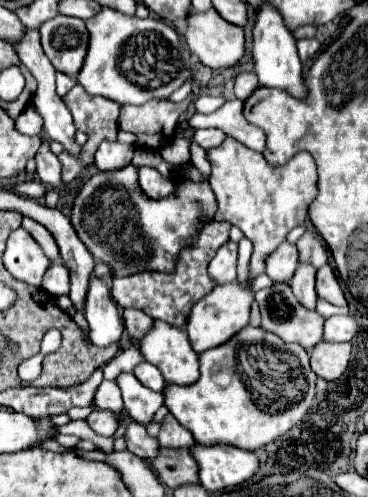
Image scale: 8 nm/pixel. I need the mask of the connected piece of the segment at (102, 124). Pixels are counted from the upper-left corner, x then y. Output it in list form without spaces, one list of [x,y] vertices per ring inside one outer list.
[[[77,84],[73,89],[71,89],[62,100],[65,102],[66,106],[69,108],[71,114],[73,114],[73,124],[77,130],[85,132],[89,136],[89,140],[85,142],[83,150],[81,150],[81,160],[77,160],[75,156],[69,156],[67,152],[61,152],[59,154],[59,160],[63,164],[63,182],[69,184],[71,180],[77,178],[77,174],[93,164],[93,154],[97,150],[97,144],[101,144],[101,140],[117,140],[117,132],[119,132],[119,126],[117,126],[117,116],[119,116],[119,104],[113,102],[113,100],[107,100],[103,96],[91,96],[87,94],[80,84]]]

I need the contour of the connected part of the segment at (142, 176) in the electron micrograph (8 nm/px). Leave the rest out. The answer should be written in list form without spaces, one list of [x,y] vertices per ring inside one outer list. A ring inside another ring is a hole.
[[[139,168],[139,186],[149,198],[165,198],[177,192],[177,184],[153,168]]]

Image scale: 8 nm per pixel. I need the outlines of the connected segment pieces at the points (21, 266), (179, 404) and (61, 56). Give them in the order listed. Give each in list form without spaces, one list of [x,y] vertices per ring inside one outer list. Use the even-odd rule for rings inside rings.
[[[19,228],[7,240],[3,264],[17,280],[40,287],[51,260],[41,252],[41,246],[29,236],[29,232]]]
[[[243,328],[221,348],[199,354],[199,364],[201,378],[195,384],[167,384],[163,392],[169,412],[191,430],[195,440],[203,446],[233,444],[241,450],[259,450],[285,436],[311,412],[317,376],[309,366],[309,354],[299,344],[287,344],[263,328]],[[269,380],[275,380],[271,382],[273,386]],[[291,402],[297,404],[287,408]]]
[[[55,16],[41,24],[41,46],[57,72],[75,76],[85,60],[89,34],[85,22],[69,16]]]

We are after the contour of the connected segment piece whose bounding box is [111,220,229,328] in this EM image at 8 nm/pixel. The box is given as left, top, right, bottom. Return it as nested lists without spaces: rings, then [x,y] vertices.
[[[213,220],[211,224],[201,228],[201,234],[195,246],[181,250],[175,262],[175,270],[171,274],[143,270],[125,278],[113,278],[113,288],[111,288],[113,300],[121,308],[135,308],[149,314],[153,320],[163,320],[171,326],[183,328],[191,314],[191,308],[215,288],[215,282],[209,276],[207,266],[209,266],[209,260],[215,256],[217,248],[227,240],[229,240],[229,224]]]

